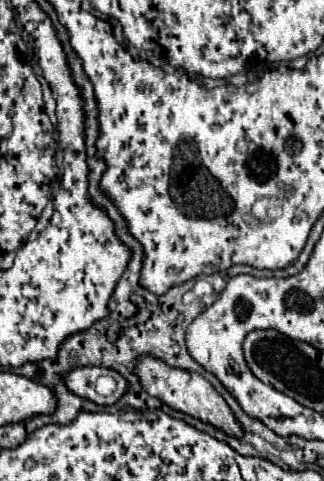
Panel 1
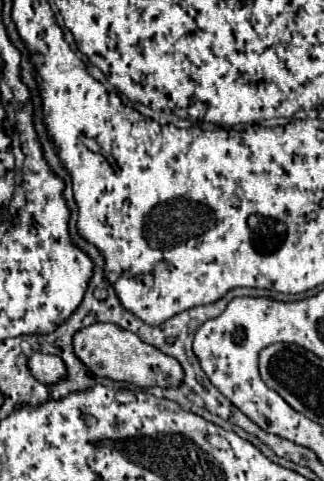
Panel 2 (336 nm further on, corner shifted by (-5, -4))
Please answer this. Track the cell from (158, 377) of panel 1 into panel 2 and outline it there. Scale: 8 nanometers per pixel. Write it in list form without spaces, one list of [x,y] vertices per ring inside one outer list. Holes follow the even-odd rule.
[[[92,324],[74,334],[74,352],[96,376],[106,376],[140,388],[170,388],[180,386],[184,382],[184,370],[176,358],[142,342],[134,332],[120,330],[114,324]]]

